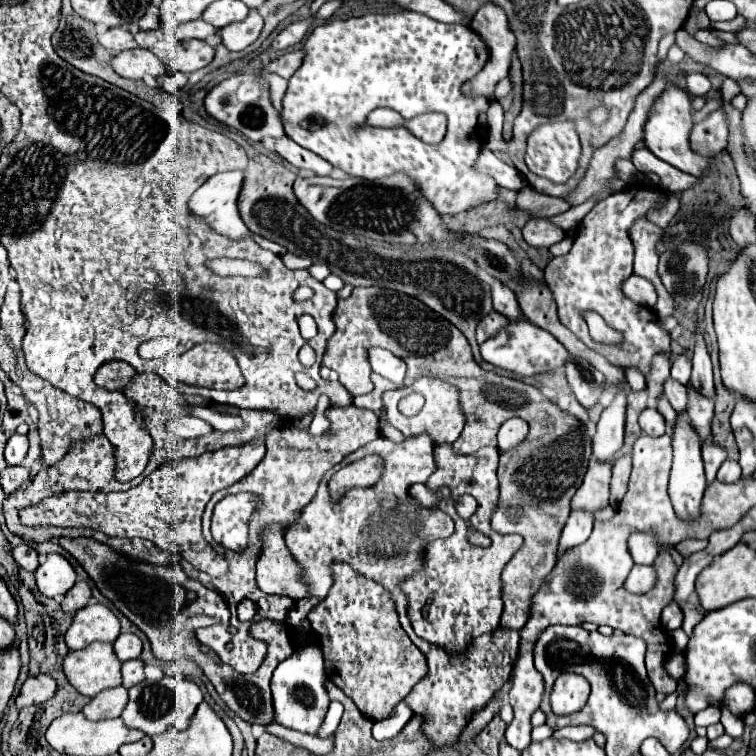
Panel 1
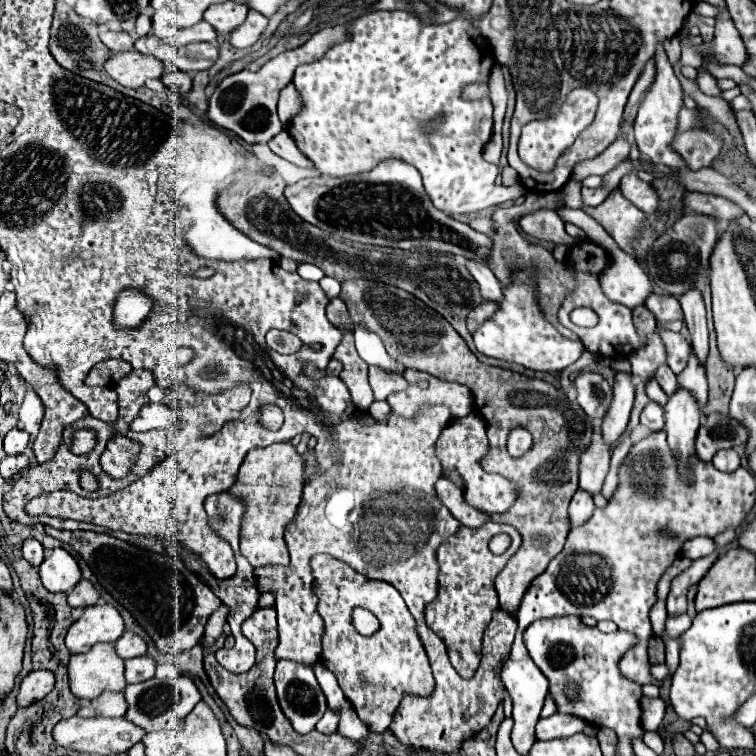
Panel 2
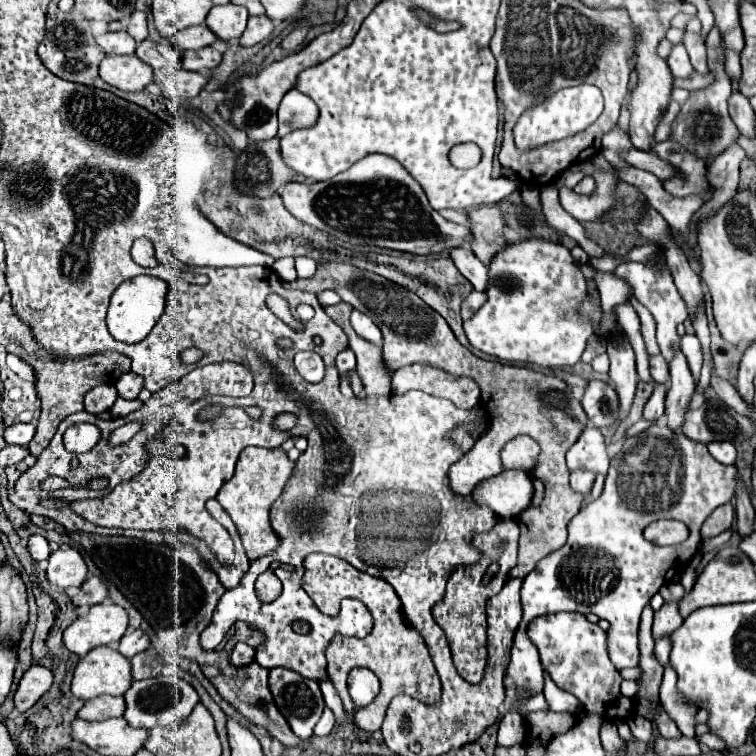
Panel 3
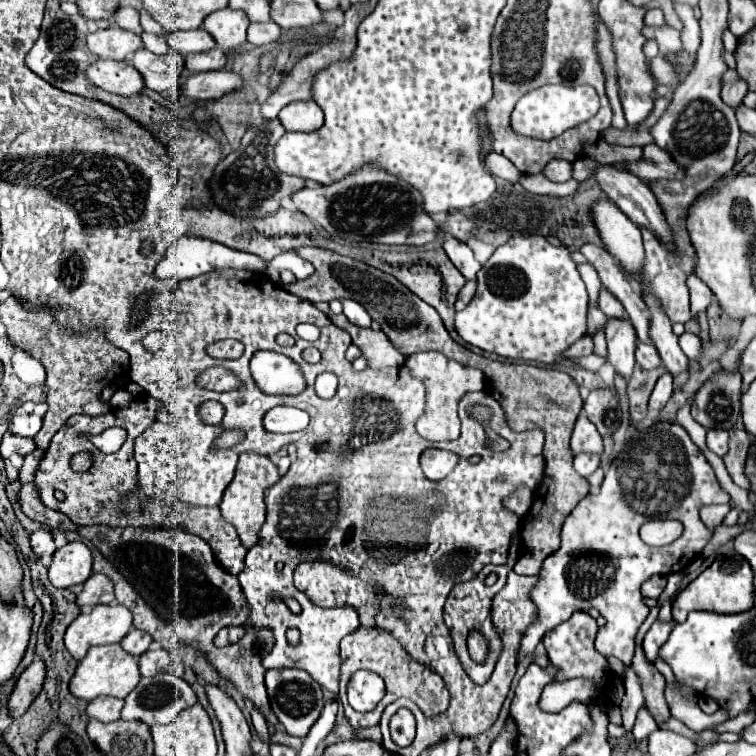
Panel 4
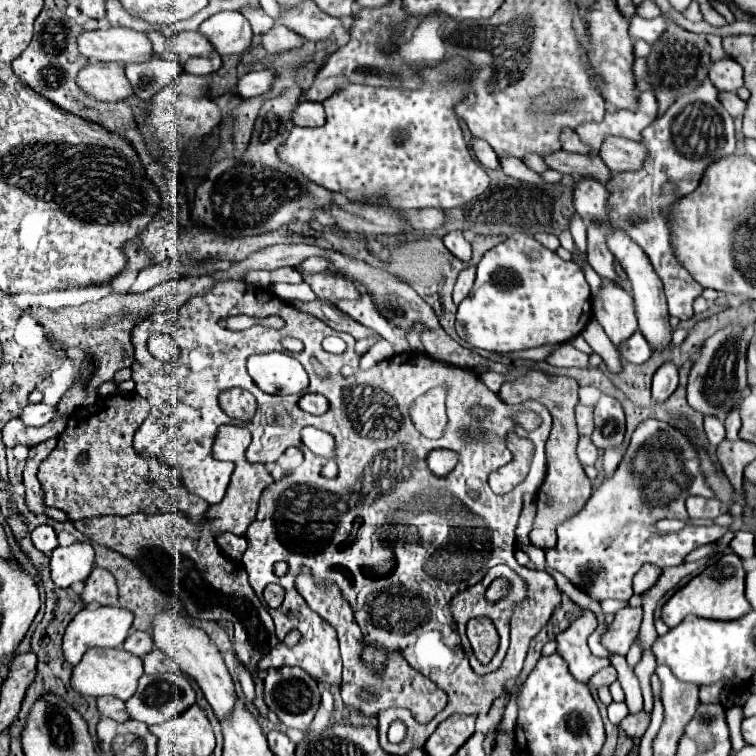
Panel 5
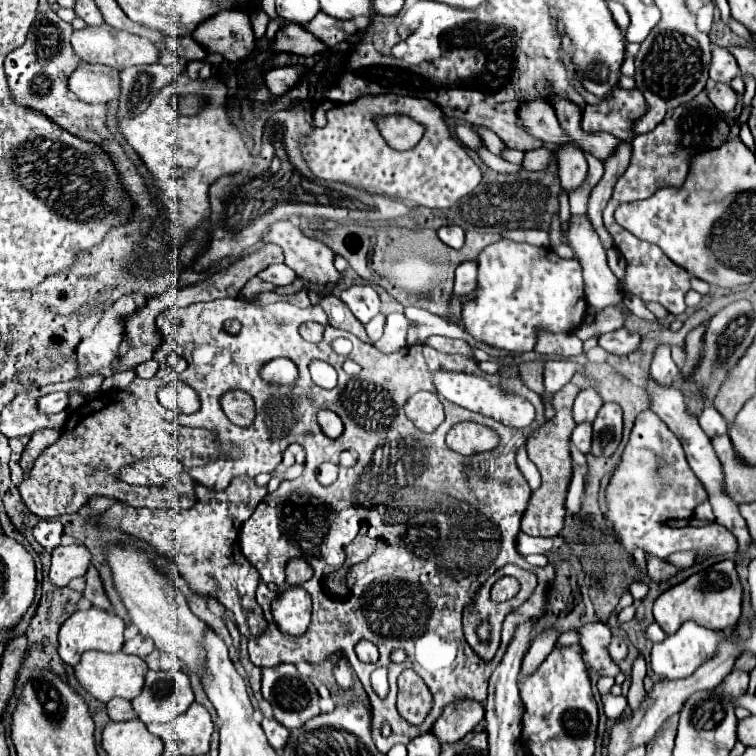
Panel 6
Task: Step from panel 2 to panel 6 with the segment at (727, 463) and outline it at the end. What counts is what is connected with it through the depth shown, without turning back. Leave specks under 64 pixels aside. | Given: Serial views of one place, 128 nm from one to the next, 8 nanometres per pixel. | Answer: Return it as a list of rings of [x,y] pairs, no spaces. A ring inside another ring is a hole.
[[[706,406],[704,412],[698,416],[698,420],[700,420],[700,426],[704,428],[704,432],[708,434],[708,438],[722,436],[728,432],[726,420],[722,418],[722,414],[714,406]]]

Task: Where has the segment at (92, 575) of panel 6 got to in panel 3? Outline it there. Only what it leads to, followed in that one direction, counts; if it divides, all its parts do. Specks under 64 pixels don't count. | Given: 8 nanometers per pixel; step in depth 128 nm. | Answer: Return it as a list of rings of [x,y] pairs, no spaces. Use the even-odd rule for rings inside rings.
[[[90,576],[80,586],[80,592],[72,598],[72,602],[74,602],[74,606],[94,606],[94,604],[104,602],[106,598],[108,598],[108,590],[102,584],[102,580],[96,576]]]

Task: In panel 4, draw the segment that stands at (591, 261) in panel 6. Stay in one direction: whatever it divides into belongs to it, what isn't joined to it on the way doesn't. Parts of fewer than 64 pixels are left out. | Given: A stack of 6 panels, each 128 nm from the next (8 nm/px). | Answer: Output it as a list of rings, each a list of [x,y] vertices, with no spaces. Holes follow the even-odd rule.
[[[610,320],[606,328],[608,340],[608,362],[614,366],[616,374],[622,378],[632,376],[634,368],[634,350],[636,350],[636,332],[628,320]]]

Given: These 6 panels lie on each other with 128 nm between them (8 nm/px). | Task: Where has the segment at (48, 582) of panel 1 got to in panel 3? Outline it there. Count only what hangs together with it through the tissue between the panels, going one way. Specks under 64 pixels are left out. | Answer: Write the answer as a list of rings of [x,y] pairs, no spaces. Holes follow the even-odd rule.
[[[62,544],[56,552],[48,558],[48,582],[58,588],[70,588],[70,586],[82,586],[86,578],[86,562],[80,556],[80,552],[68,544]]]

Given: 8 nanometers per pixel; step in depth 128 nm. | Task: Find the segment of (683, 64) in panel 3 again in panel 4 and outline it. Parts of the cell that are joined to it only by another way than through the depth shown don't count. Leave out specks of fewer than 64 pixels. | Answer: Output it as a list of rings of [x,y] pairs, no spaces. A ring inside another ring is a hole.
[[[664,26],[664,28],[644,28],[642,30],[646,38],[650,36],[658,36],[658,46],[660,46],[660,54],[666,58],[666,60],[676,60],[678,54],[682,52],[682,42],[680,42],[680,32],[670,28],[670,26]]]

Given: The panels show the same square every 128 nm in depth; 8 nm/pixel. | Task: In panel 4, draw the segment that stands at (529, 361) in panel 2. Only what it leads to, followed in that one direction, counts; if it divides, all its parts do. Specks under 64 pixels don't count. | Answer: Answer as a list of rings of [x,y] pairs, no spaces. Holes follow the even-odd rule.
[[[514,236],[500,246],[478,272],[476,296],[462,312],[456,312],[456,332],[464,342],[484,352],[554,364],[574,342],[588,334],[586,306],[588,292],[566,246],[552,246],[544,236]]]

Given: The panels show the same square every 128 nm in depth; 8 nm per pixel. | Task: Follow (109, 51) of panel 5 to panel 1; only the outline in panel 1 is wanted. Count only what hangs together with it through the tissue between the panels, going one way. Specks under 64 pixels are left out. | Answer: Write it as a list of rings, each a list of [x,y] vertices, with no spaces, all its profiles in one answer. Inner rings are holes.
[[[110,28],[104,34],[98,36],[100,44],[112,52],[122,52],[122,50],[130,50],[130,48],[138,48],[134,36],[126,30],[126,28]]]

